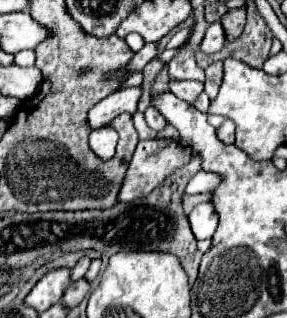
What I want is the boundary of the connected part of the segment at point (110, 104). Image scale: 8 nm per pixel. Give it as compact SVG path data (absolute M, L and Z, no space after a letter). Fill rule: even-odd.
M130 86L130 88L122 88L110 96L106 96L100 104L96 104L90 114L88 114L88 124L92 128L102 128L106 124L110 124L118 114L132 114L136 112L138 100L142 96L142 88L140 86Z

